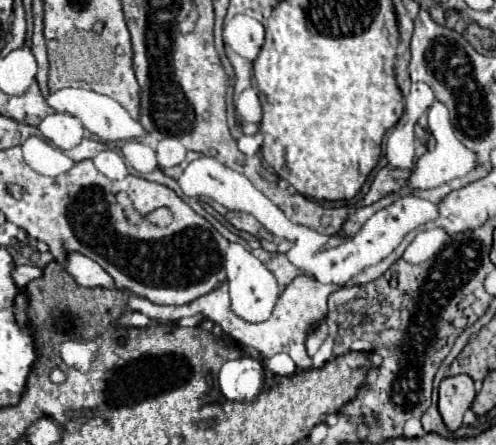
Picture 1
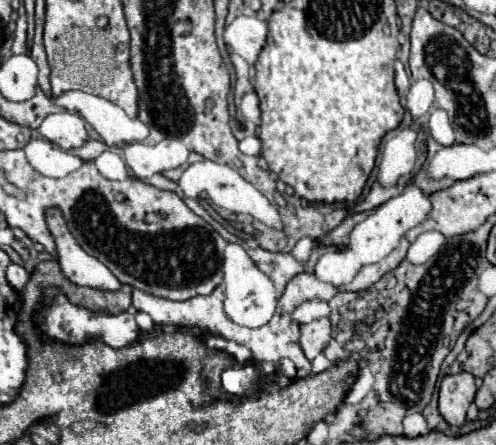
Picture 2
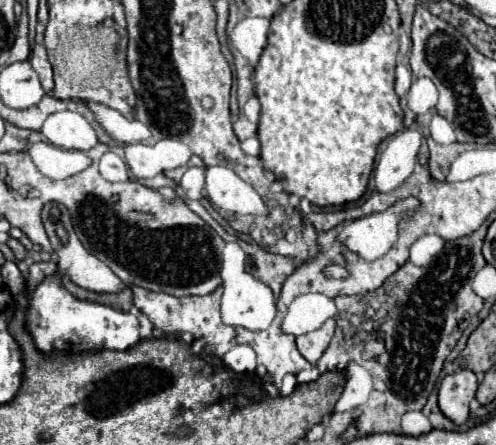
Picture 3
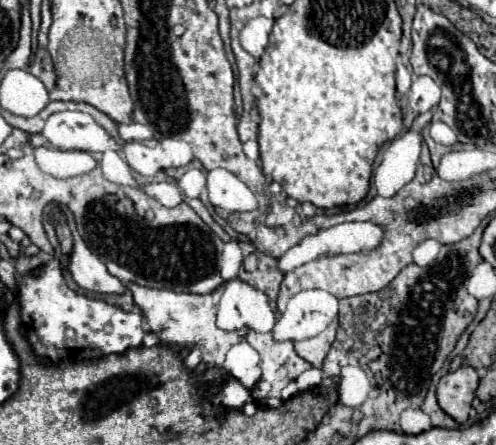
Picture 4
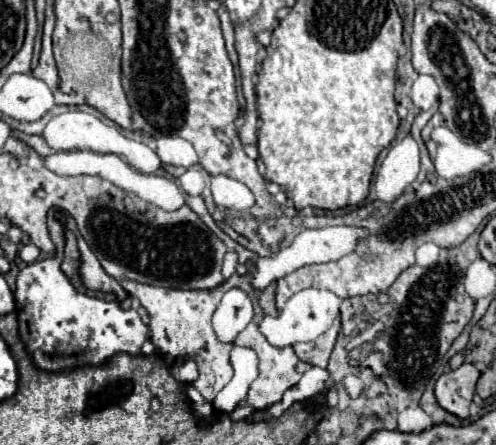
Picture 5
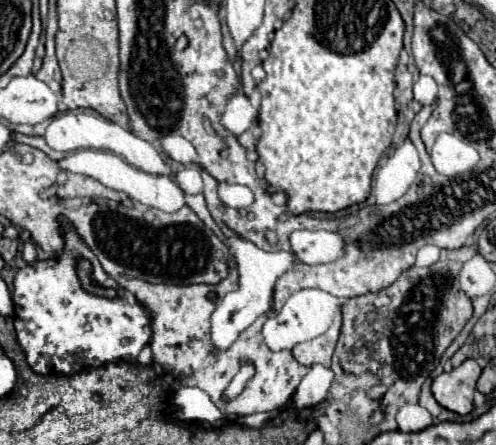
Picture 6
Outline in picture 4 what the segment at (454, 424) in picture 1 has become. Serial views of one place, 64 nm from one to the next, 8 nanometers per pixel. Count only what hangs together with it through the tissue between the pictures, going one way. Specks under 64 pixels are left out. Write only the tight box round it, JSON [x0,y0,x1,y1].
[436,366,478,422]

